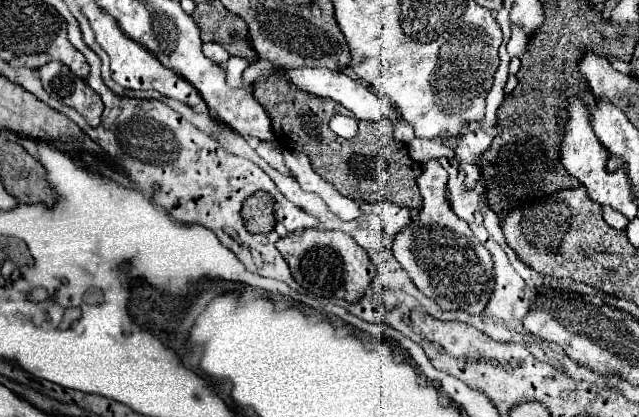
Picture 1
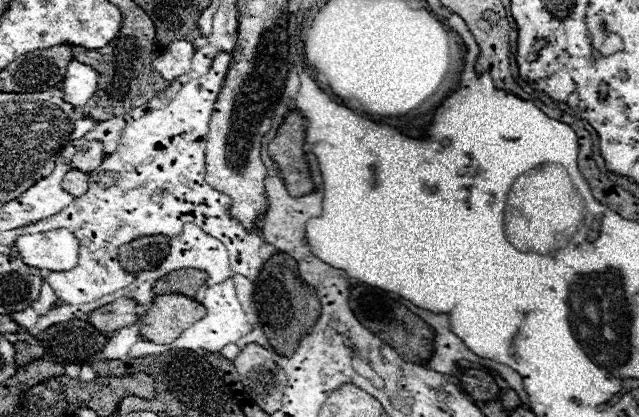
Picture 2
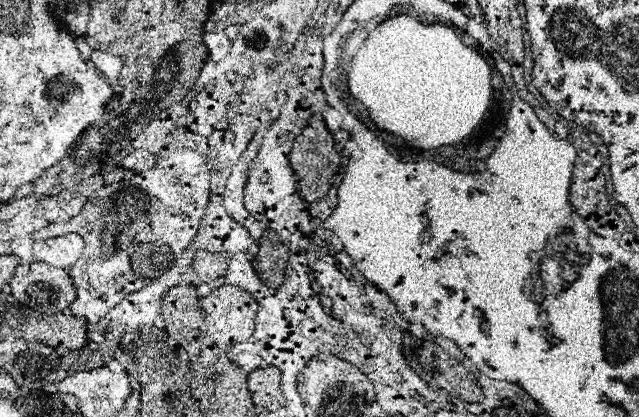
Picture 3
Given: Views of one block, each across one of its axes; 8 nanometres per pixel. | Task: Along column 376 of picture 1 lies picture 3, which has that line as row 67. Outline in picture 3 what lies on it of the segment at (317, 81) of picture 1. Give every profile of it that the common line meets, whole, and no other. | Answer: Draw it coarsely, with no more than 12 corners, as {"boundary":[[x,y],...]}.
{"boundary":[[104,50],[90,56],[90,64],[110,82],[116,82],[120,58]]}

